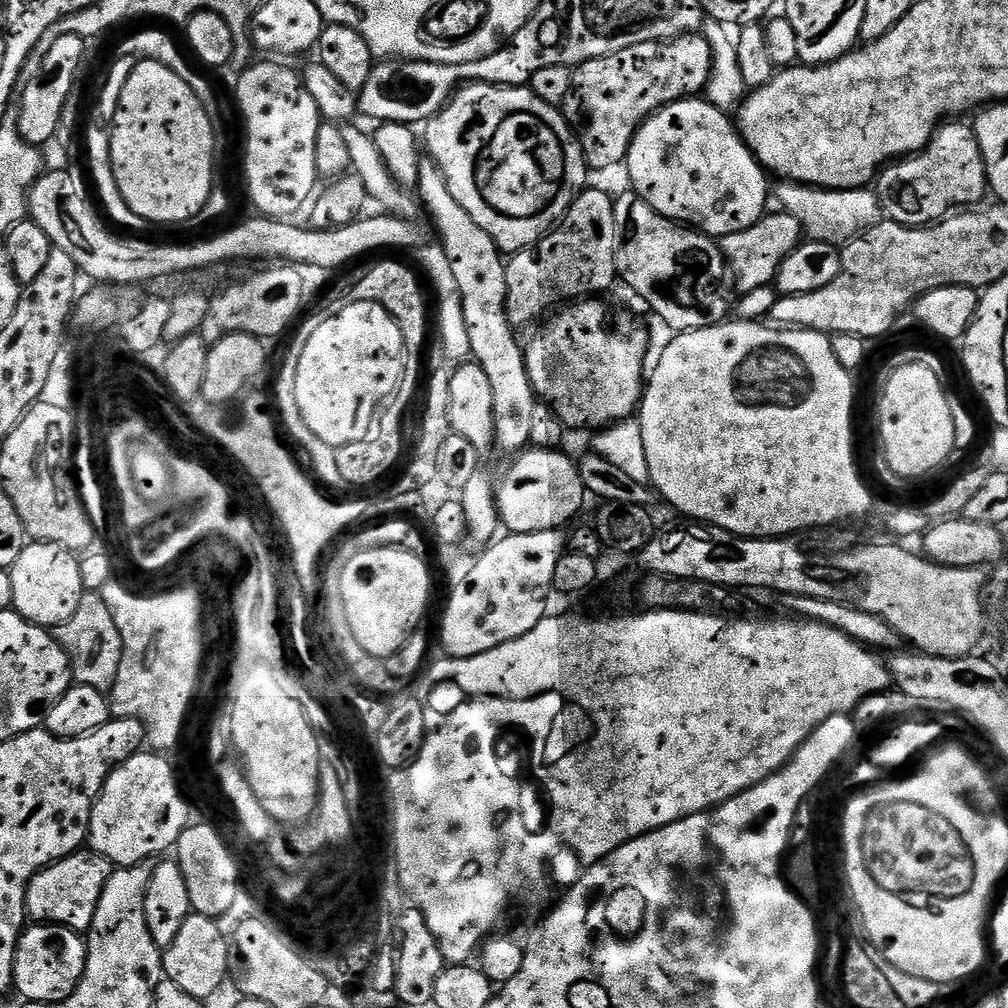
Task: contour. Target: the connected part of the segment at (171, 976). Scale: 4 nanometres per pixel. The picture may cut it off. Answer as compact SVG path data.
M191 915L182 922L182 930L178 930L178 938L163 949L164 976L174 986L186 990L195 1000L207 1002L220 987L224 980L229 979L228 946L230 943L226 932L219 928L217 921L210 916Z

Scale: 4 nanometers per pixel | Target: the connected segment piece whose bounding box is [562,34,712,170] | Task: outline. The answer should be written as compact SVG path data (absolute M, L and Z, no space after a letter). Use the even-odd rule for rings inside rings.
M703 34L646 40L575 65L562 111L580 141L589 169L623 165L637 128L675 100L699 97L711 78L711 68L711 47Z

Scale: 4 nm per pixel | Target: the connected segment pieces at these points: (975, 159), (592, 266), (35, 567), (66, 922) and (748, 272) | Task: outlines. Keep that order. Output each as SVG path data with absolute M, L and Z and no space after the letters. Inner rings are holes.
M952 122L941 123L940 127L937 128L934 135L932 135L932 141L923 148L920 152L915 153L907 158L901 158L895 162L889 163L887 167L879 173L878 179L874 184L874 191L877 196L880 197L880 206L883 215L887 219L898 222L899 224L908 224L911 228L923 228L951 213L953 210L959 209L961 206L976 206L980 199L983 198L984 192L989 191L988 187L988 171L984 165L984 159L982 158L982 150L978 146L978 138L976 137L975 127L971 123L968 124L948 124Z
M585 187L564 213L563 220L559 221L548 235L542 237L535 248L524 248L507 261L508 321L513 326L532 323L535 325L541 317L551 313L557 306L587 297L589 294L600 294L603 288L617 283L615 209L611 195L608 197L600 188Z
M50 542L25 543L22 554L12 563L10 583L14 585L12 608L22 618L41 626L66 622L78 610L78 602L82 602L85 594L77 553Z
M81 850L49 864L28 883L27 915L42 924L61 924L75 932L87 933L94 922L102 890L113 871L114 865L105 856L91 850Z
M776 210L776 213L765 214L754 226L750 226L741 232L735 232L729 236L723 237L719 241L720 250L724 254L727 267L736 275L736 284L740 287L741 293L759 288L767 288L773 283L786 257L802 243L802 229L798 218L794 218L789 212Z

